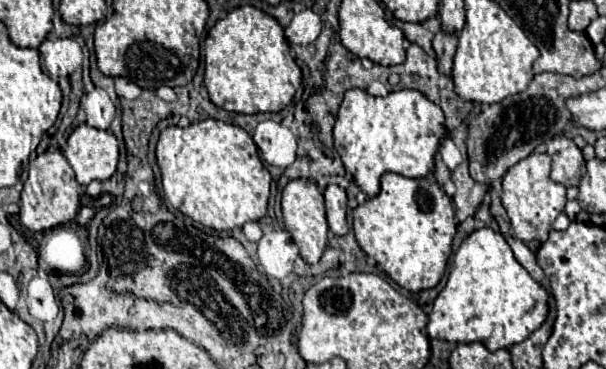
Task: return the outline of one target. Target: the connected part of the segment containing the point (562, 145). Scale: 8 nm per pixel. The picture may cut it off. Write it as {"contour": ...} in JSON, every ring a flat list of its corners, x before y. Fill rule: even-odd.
{"contour":[[554,137,546,151,552,157,552,181,574,187,580,183,582,175,586,175,586,163,582,157,582,151,574,145,568,137]]}

